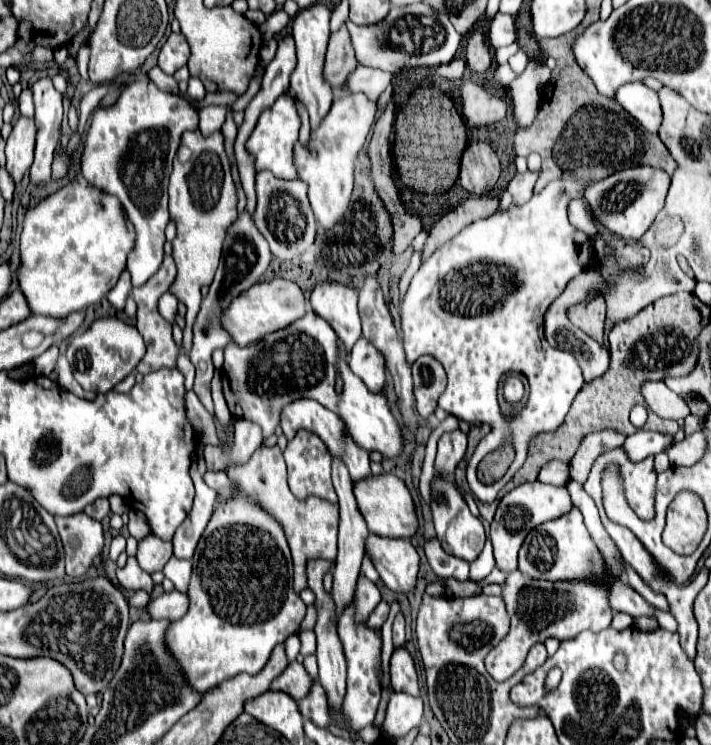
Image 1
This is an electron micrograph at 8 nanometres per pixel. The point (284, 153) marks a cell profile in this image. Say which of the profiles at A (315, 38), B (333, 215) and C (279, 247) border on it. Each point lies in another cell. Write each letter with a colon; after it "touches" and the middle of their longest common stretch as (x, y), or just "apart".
A: touches (294, 94)
B: touches (294, 160)
C: touches (276, 176)

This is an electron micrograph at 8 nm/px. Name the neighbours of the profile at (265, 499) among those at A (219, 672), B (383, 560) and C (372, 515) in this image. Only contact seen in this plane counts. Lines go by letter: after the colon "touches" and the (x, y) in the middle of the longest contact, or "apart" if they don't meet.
A: touches (282, 530)
B: apart
C: apart

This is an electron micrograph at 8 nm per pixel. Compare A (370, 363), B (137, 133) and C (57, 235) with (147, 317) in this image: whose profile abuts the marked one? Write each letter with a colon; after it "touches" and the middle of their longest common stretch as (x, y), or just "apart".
A: apart
B: touches (153, 274)
C: apart

